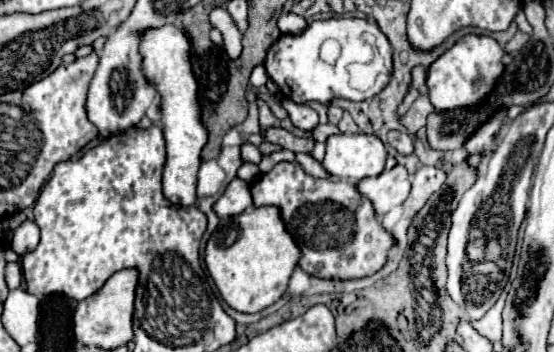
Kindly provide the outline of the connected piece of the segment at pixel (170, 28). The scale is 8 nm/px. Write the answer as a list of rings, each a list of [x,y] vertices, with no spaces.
[[[164,25],[160,29],[146,31],[140,45],[144,55],[144,75],[156,85],[162,95],[162,123],[166,139],[166,165],[162,173],[164,197],[176,205],[196,203],[196,177],[200,167],[200,151],[206,145],[208,133],[200,121],[200,109],[196,103],[196,79],[190,69],[190,43],[188,37],[176,25]]]

